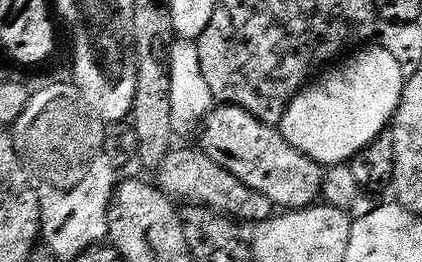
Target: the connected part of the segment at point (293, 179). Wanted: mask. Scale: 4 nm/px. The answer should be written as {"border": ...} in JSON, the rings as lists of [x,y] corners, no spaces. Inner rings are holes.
{"border":[[[225,104],[214,108],[201,123],[201,153],[222,166],[247,190],[267,197],[282,212],[307,210],[323,197],[327,171],[316,160],[301,154],[284,140],[281,129],[264,124],[239,106]]]}

